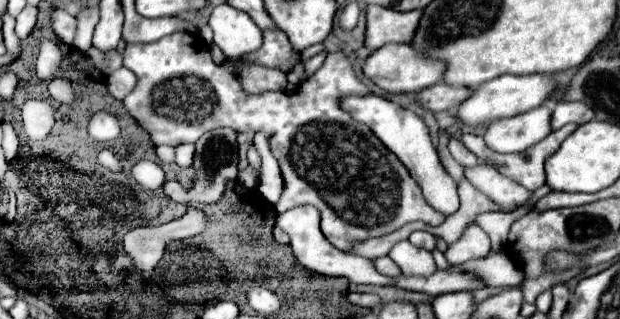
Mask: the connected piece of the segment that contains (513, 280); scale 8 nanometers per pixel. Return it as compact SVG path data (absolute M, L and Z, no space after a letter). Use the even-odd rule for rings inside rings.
M503 253L470 260L470 262L462 264L460 268L466 268L474 274L480 274L482 282L486 282L486 286L508 288L508 286L520 286L520 280L524 280L522 268Z

